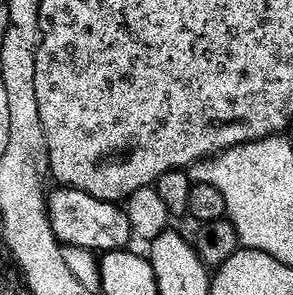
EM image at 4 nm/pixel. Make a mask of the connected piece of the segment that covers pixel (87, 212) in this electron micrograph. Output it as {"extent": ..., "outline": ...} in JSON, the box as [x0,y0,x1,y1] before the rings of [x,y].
{"extent":[47,187,133,253],"outline":[[[60,187],[47,196],[52,231],[63,246],[76,246],[95,253],[125,250],[133,242],[130,217],[123,206],[90,197],[73,187]]]}

